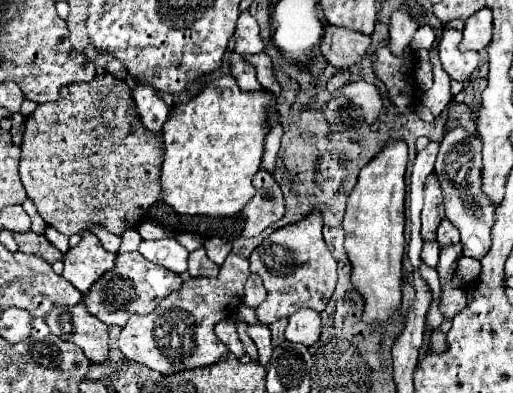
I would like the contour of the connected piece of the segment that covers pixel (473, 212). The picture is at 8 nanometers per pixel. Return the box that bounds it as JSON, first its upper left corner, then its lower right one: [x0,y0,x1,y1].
[434,127,494,259]

